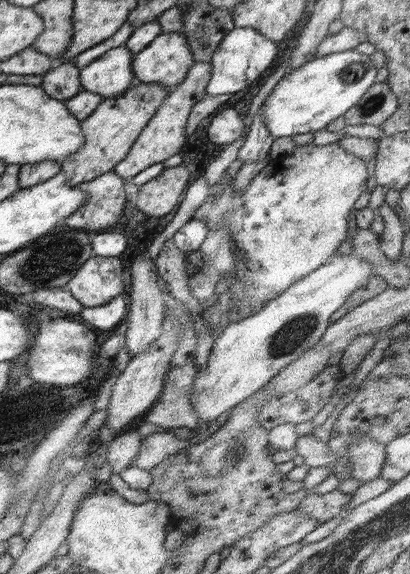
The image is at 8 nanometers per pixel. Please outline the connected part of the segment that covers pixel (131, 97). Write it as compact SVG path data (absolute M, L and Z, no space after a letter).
M135 82L121 96L102 98L100 105L80 122L82 133L85 135L82 149L78 149L78 153L59 162L66 183L75 186L113 171L114 166L127 157L132 149L131 145L147 126L170 89L172 87L162 87L159 83Z

